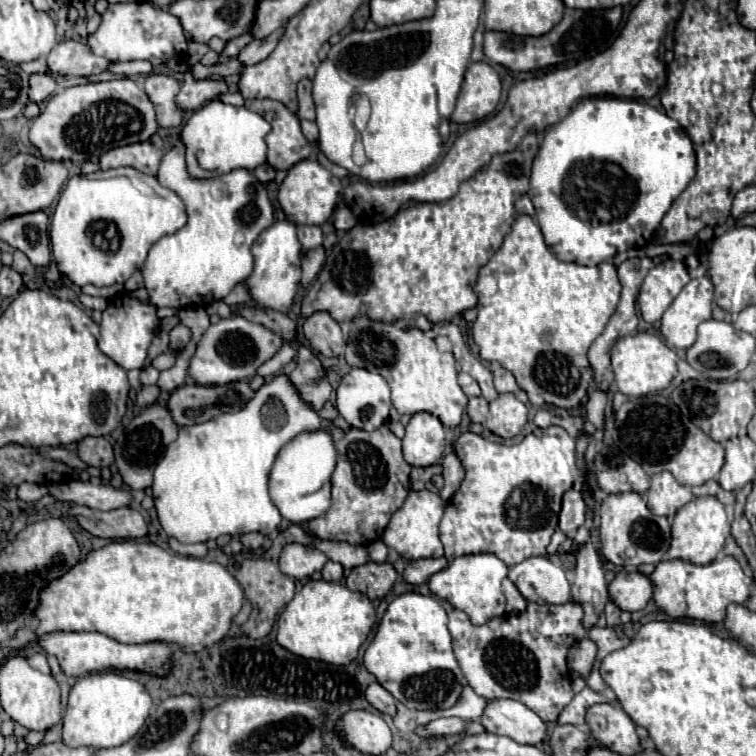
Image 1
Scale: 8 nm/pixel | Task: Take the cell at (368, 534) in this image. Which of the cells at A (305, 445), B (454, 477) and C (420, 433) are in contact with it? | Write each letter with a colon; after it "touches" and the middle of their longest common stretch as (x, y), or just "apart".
A: touches (330, 484)
B: apart
C: touches (403, 455)

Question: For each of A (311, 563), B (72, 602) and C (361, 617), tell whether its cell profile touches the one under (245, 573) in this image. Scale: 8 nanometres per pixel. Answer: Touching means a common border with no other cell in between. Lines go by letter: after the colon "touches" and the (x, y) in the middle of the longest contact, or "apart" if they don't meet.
A: touches (284, 573)
B: touches (236, 580)
C: touches (284, 607)

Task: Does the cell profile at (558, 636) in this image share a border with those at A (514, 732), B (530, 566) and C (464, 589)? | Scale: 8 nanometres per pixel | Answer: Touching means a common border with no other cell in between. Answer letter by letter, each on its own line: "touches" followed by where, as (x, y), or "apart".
A: touches (523, 704)
B: touches (537, 602)
C: touches (470, 619)

